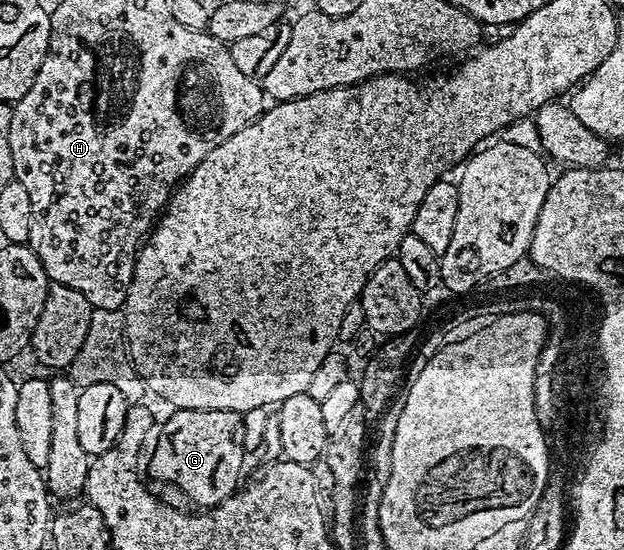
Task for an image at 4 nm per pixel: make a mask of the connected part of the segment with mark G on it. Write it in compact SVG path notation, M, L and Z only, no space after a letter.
M174 409L171 414L162 429L162 438L159 439L154 454L151 457L149 454L148 457L151 475L175 485L194 504L191 506L219 505L221 501L238 492L240 482L243 480L242 468L246 465L246 448L248 448L243 414L236 411L200 411L199 409Z

